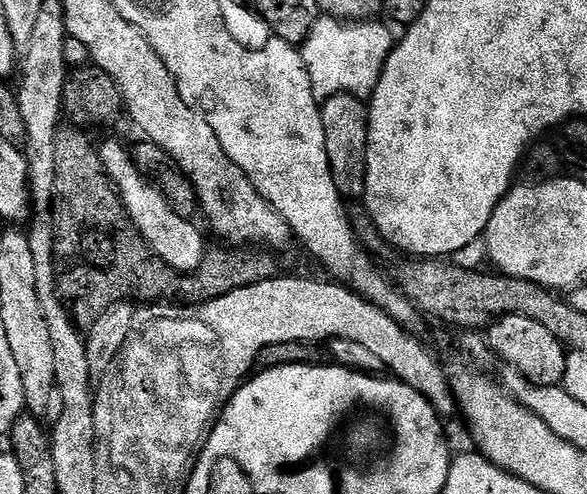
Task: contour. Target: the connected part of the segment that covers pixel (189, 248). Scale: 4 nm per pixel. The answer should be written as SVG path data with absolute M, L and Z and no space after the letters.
M109 140L100 145L101 164L104 175L108 176L110 184L117 189L120 207L129 215L131 223L137 227L136 235L164 262L168 268L174 268L179 274L192 274L200 268L205 261L207 243L201 237L193 220L184 220L175 214L172 204L164 191L148 184L146 177L133 165L133 157L128 147L124 148L117 140Z

